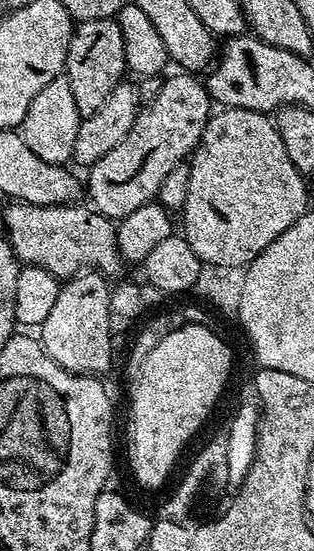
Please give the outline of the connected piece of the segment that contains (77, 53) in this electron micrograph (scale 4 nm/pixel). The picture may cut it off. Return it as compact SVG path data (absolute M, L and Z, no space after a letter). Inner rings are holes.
M102 18L78 23L69 40L69 52L65 75L72 85L73 96L82 119L93 116L105 100L109 100L109 92L124 81L128 73L125 60L125 36L115 18Z

